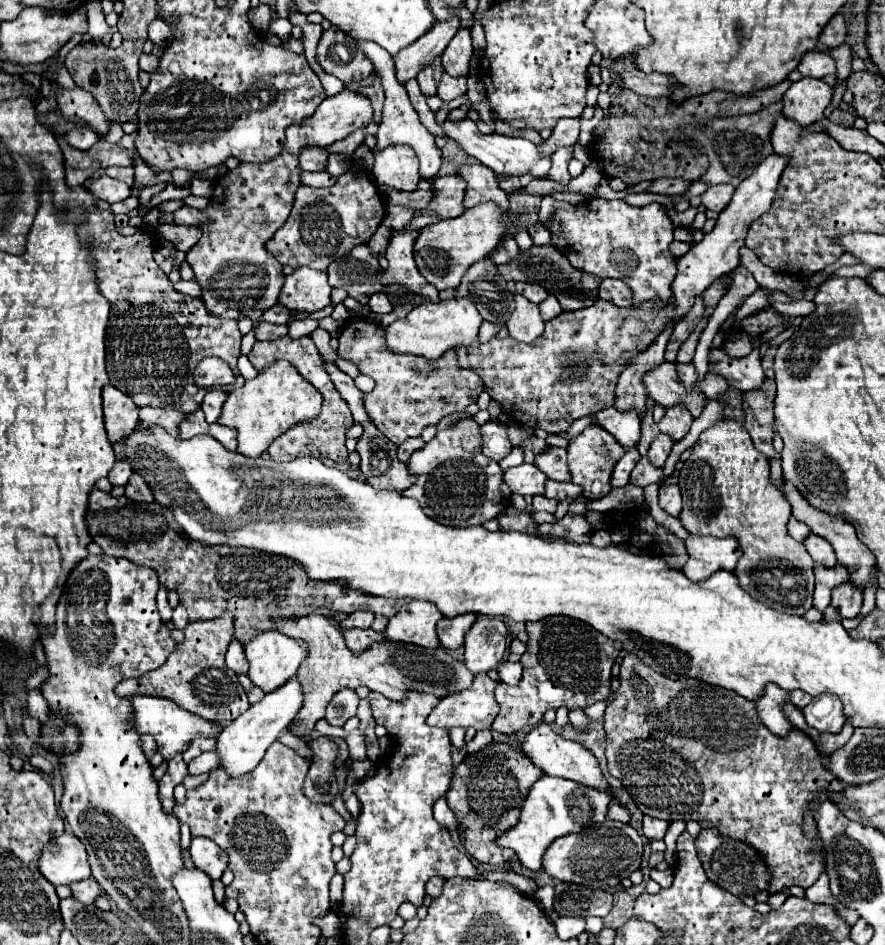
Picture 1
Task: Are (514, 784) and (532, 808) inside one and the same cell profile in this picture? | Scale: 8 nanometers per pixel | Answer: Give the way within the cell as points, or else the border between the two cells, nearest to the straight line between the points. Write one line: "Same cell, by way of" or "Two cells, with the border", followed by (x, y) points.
Two cells, with the border (516, 855), (510, 849), (499, 847), (496, 844), (497, 837), (510, 831), (519, 822), (521, 805), (525, 802), (529, 789), (544, 774)

